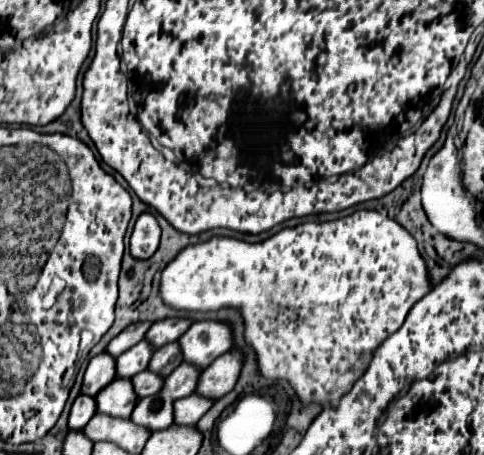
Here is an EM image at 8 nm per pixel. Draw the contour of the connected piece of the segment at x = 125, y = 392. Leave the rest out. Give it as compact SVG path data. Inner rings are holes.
M113 380L95 396L95 404L97 404L97 414L107 414L113 418L127 420L137 404L137 396L129 380Z

